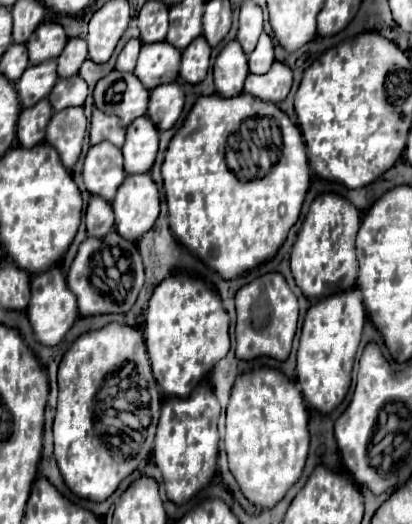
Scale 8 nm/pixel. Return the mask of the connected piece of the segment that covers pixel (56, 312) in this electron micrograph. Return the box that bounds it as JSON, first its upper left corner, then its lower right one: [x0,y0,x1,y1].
[27,266,79,346]

